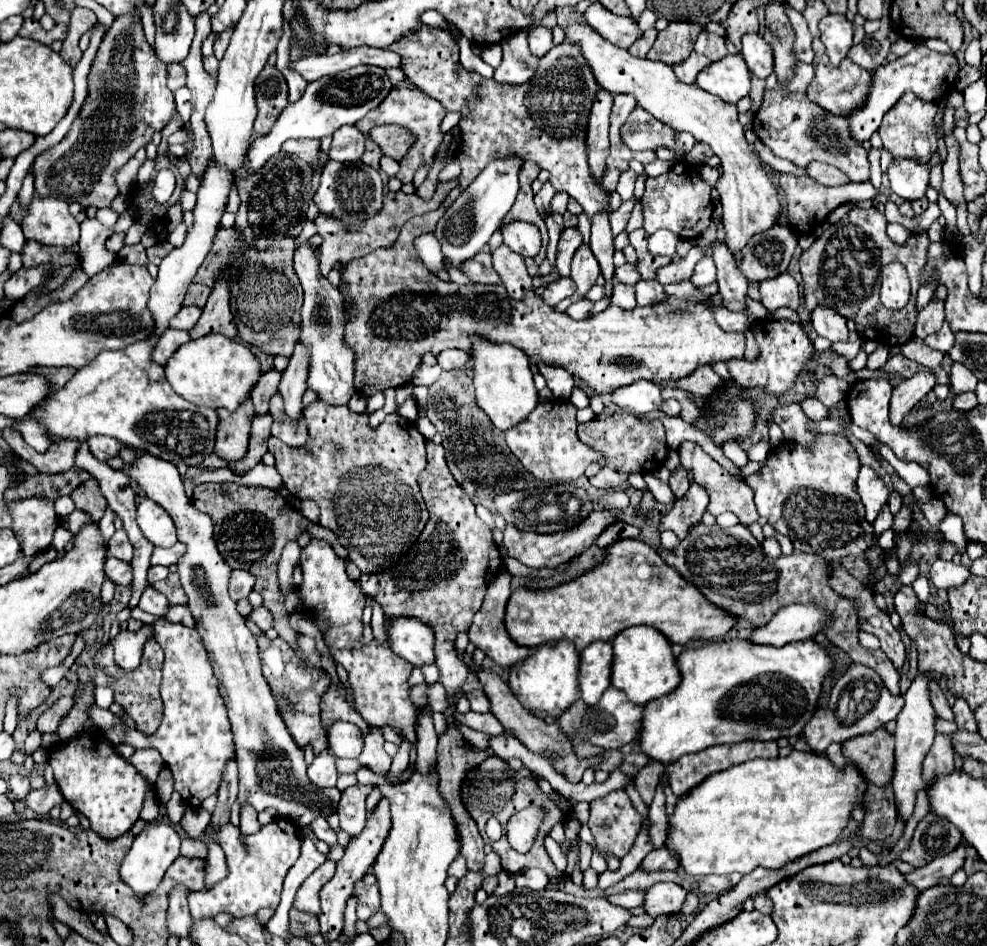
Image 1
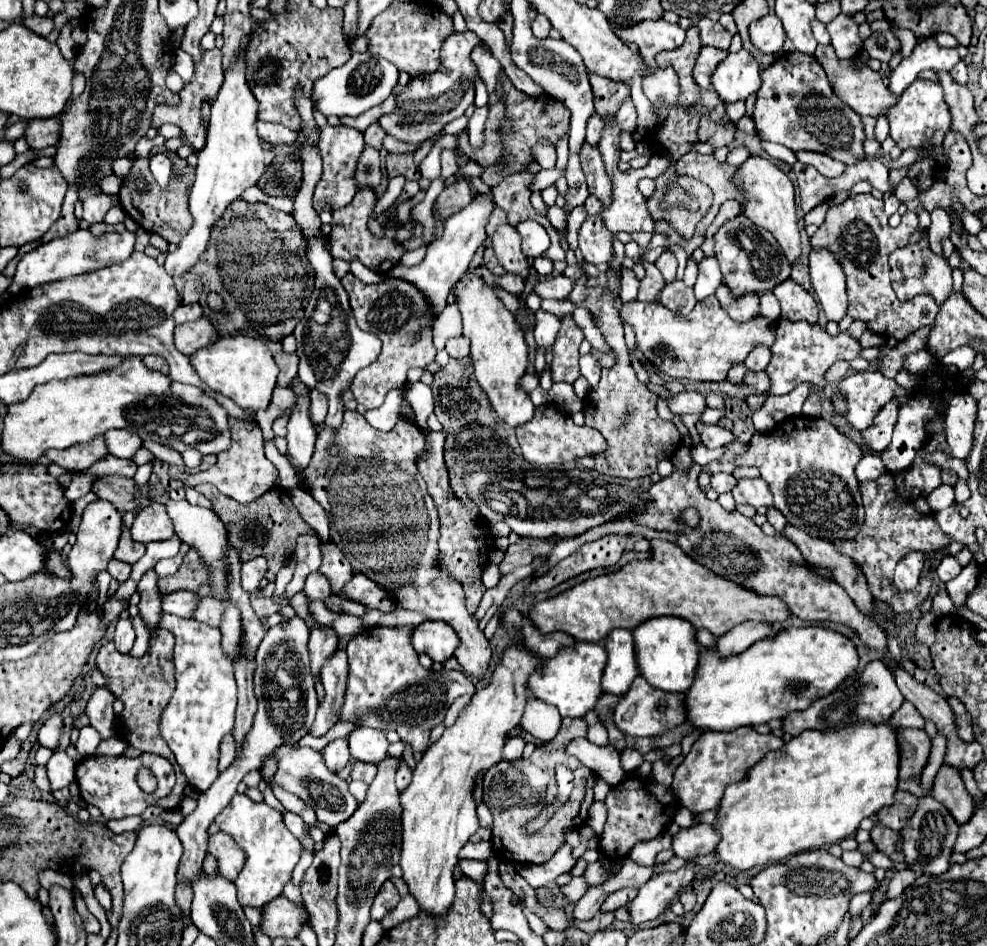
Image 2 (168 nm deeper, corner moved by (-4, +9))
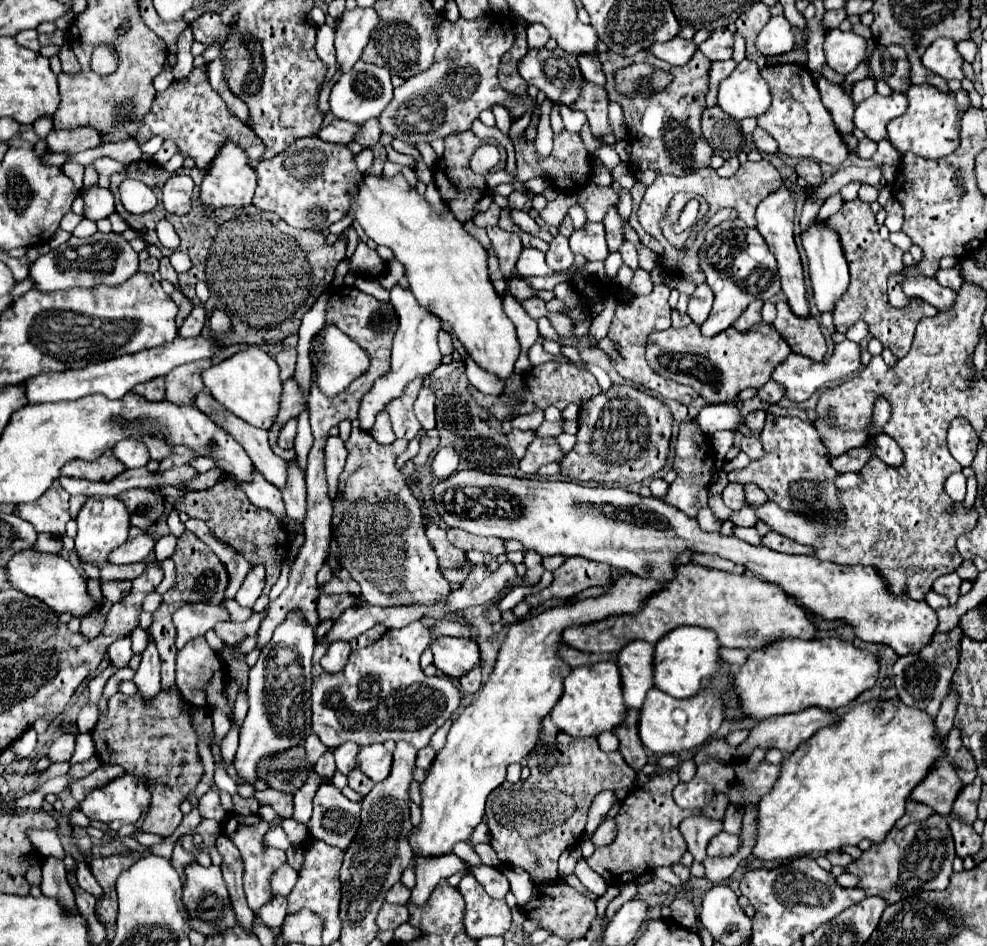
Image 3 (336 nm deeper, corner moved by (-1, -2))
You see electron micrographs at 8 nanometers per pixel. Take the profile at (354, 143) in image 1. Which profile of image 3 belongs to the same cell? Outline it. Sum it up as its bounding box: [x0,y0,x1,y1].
[253,136,363,230]

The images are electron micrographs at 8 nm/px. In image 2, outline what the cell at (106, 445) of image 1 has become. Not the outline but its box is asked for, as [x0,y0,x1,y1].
[106,431,142,459]

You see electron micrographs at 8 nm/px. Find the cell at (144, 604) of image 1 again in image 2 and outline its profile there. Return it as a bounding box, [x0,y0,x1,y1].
[162,591,200,619]

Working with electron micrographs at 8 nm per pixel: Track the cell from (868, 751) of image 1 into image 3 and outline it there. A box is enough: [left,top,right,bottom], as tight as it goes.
[909,758,963,816]

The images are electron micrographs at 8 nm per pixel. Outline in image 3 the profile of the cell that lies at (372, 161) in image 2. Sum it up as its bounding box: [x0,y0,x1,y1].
[355,150,373,174]

